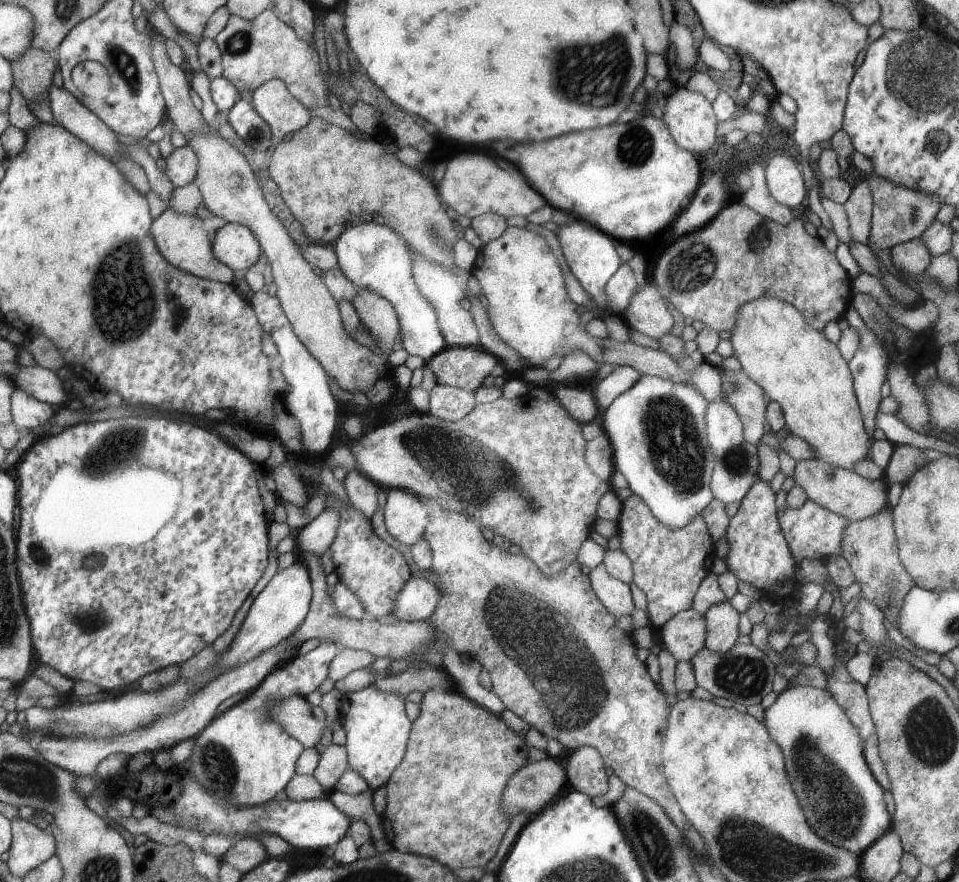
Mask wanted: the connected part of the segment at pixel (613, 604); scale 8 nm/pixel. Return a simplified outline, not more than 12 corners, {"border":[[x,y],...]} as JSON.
{"border":[[603,562],[588,570],[595,593],[616,619],[636,606],[628,583]]}

